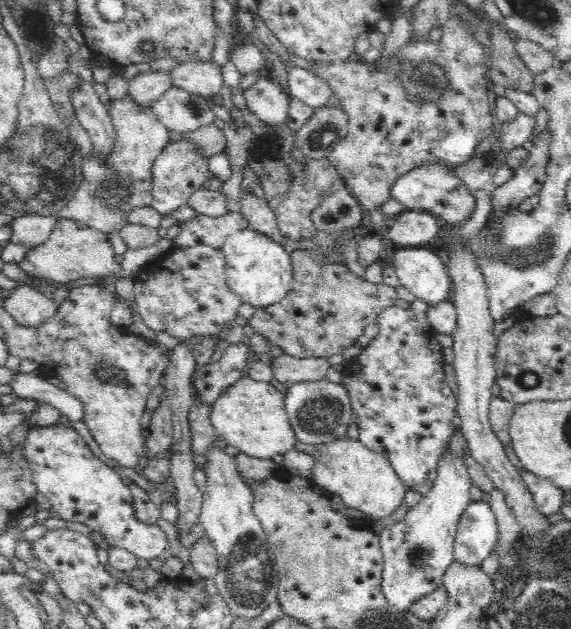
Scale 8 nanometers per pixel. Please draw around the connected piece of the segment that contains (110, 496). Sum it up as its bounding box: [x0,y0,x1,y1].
[23,422,169,561]

